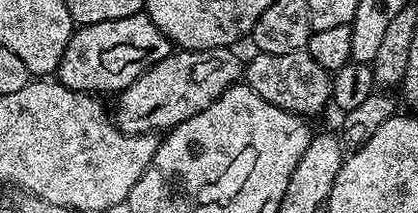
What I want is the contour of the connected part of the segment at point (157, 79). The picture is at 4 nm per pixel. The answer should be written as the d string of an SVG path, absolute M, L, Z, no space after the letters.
M228 46L211 50L184 50L172 52L164 60L152 64L127 90L117 95L118 107L112 118L118 129L126 134L153 134L169 132L184 120L204 112L228 87L243 77L244 62Z

